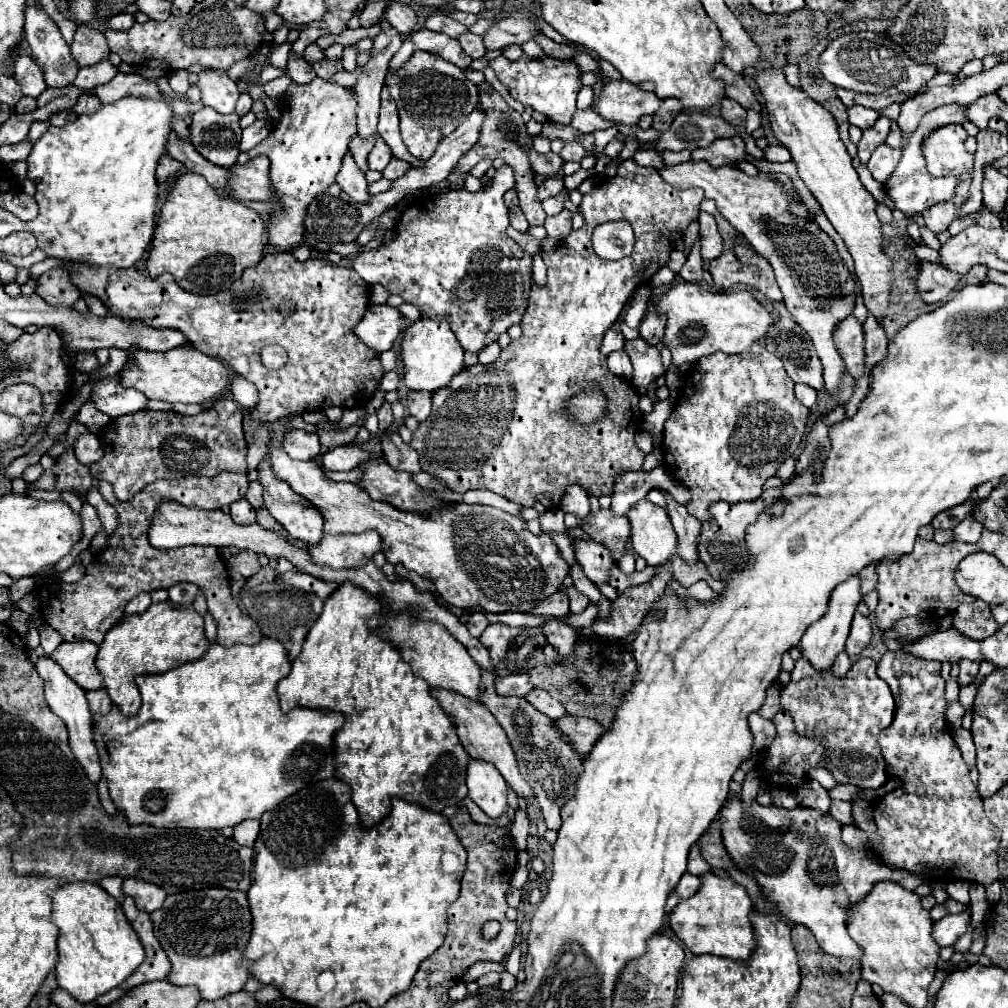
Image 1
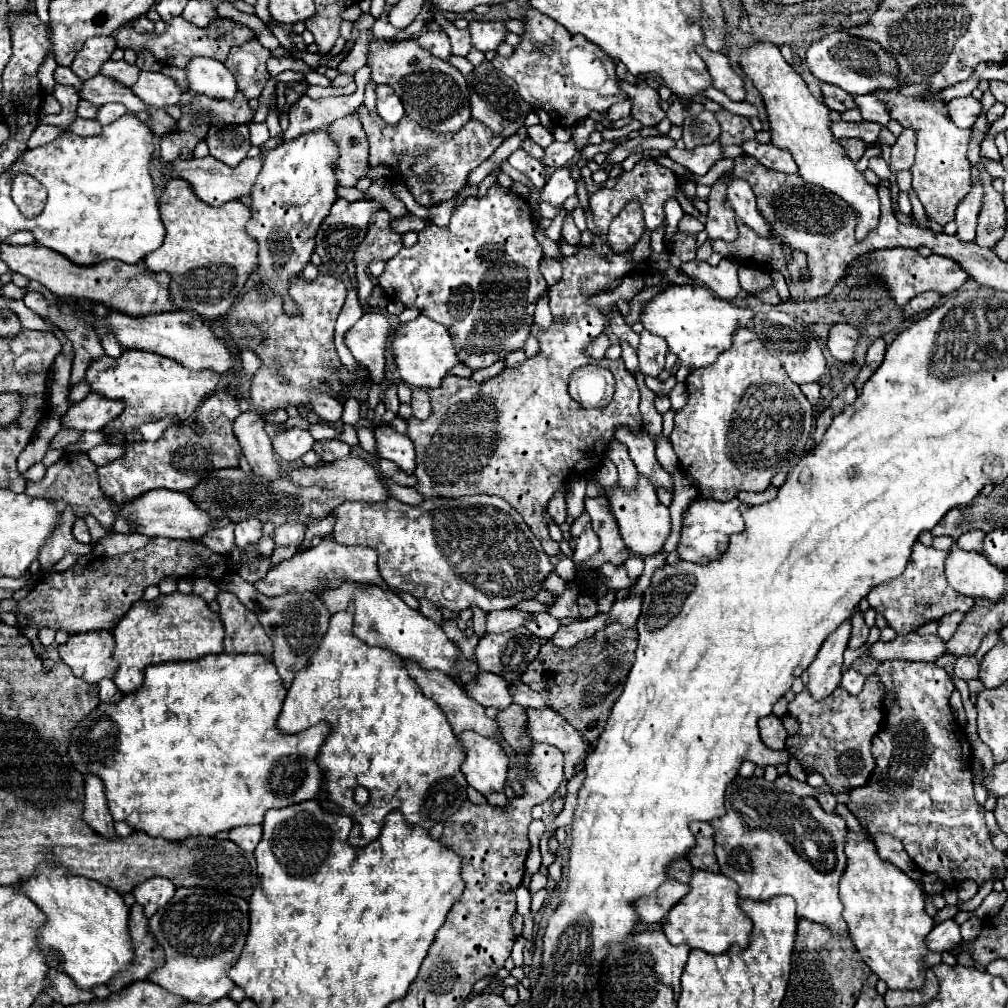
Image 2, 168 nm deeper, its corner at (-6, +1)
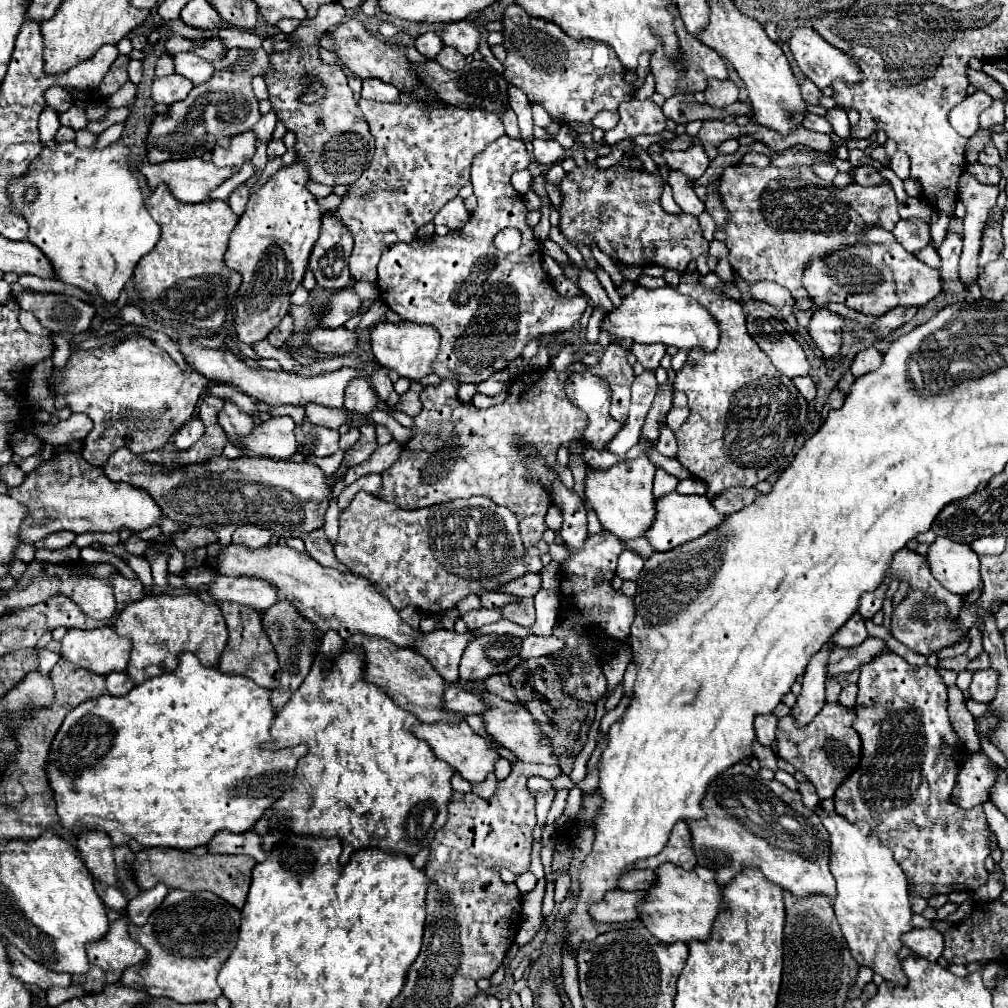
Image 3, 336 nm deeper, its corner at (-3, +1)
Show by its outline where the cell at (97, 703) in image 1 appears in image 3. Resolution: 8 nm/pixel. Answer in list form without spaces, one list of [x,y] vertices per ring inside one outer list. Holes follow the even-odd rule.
[[[111,672],[111,674],[107,674],[107,692],[111,696],[125,696],[133,688],[135,688],[135,684],[127,678],[125,672]]]

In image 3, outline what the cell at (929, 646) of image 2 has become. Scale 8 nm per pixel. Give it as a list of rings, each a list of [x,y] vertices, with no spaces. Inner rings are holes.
[[[867,638],[863,644],[853,646],[853,648],[831,648],[827,676],[833,678],[841,672],[853,672],[859,666],[867,664],[873,656],[877,656],[885,648],[887,648],[887,644],[879,638]]]

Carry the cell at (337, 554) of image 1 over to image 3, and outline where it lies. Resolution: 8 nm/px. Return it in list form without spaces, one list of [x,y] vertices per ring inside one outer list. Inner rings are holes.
[[[217,576],[211,584],[207,584],[207,592],[217,602],[237,602],[251,606],[257,612],[263,612],[277,602],[275,588],[259,578]]]

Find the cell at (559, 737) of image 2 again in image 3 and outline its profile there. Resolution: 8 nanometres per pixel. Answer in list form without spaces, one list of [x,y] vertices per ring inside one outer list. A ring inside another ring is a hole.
[[[487,694],[487,714],[483,714],[485,720],[485,728],[487,732],[507,750],[511,750],[513,754],[519,756],[519,760],[523,762],[541,762],[541,764],[557,764],[557,758],[553,756],[553,748],[547,744],[547,740],[541,738],[539,726],[535,724],[535,720],[531,718],[531,714],[515,704],[515,702],[507,702],[495,694]]]

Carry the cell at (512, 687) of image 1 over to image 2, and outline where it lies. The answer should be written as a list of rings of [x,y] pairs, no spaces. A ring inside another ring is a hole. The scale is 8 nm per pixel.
[[[480,672],[472,682],[466,684],[466,692],[482,706],[494,706],[498,710],[504,710],[506,706],[512,704],[510,682],[498,678],[498,674]]]

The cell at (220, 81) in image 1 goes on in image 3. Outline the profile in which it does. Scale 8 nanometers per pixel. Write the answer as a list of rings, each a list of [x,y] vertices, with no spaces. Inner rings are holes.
[[[193,52],[175,54],[173,56],[173,64],[175,64],[175,72],[181,74],[181,76],[185,76],[185,78],[189,78],[195,86],[207,82],[211,78],[211,74],[215,72],[215,68],[207,60],[199,58]]]

